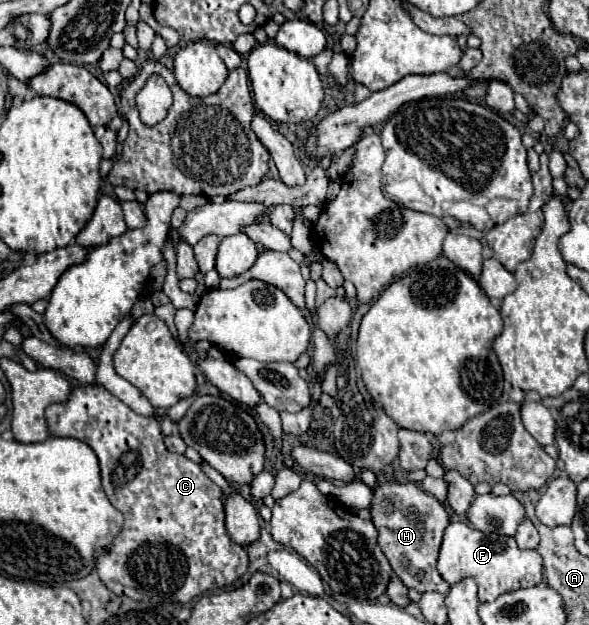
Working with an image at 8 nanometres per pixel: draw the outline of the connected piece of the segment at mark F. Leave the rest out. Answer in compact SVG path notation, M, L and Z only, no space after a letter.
M457 521L445 529L437 571L449 585L465 577L473 577L479 587L479 601L493 601L503 593L537 585L543 575L543 565L541 555L535 549L519 549L513 537L483 533L463 521Z

